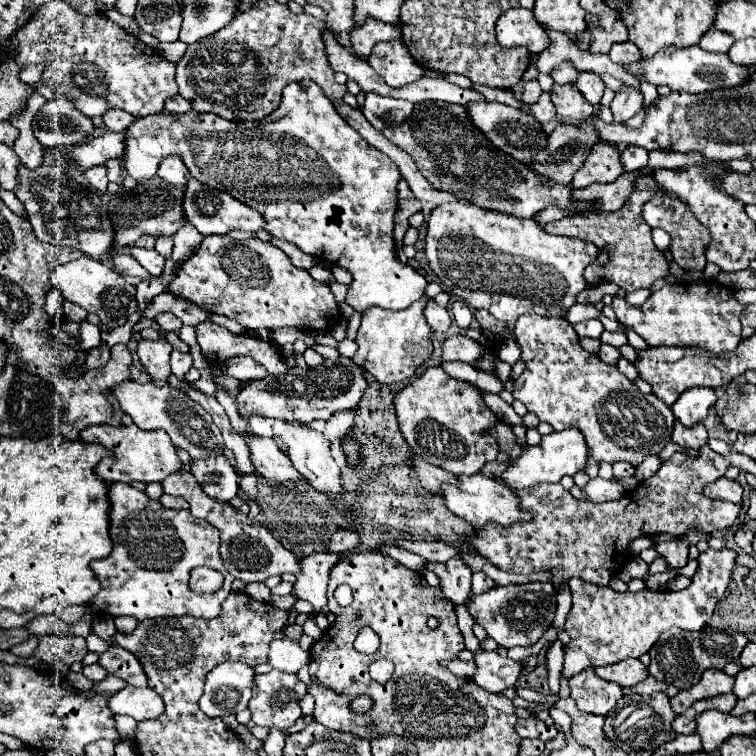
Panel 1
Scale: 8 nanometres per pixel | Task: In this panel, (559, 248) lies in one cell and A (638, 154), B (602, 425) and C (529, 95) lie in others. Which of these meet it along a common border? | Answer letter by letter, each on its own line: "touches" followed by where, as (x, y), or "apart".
A: apart
B: touches (539, 315)
C: apart

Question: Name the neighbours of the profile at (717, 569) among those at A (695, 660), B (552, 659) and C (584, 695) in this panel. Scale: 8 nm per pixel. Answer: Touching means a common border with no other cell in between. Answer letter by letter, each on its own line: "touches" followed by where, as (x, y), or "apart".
A: touches (671, 628)
B: touches (563, 662)
C: touches (581, 670)

